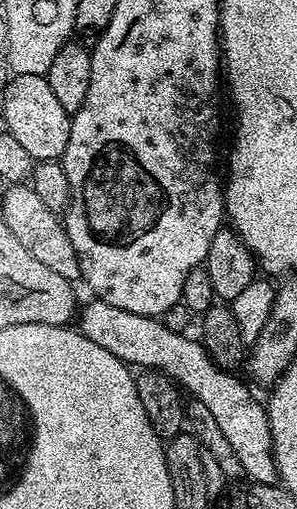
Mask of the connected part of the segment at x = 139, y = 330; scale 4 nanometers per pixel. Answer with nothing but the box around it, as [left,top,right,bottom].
[78,298,279,485]

